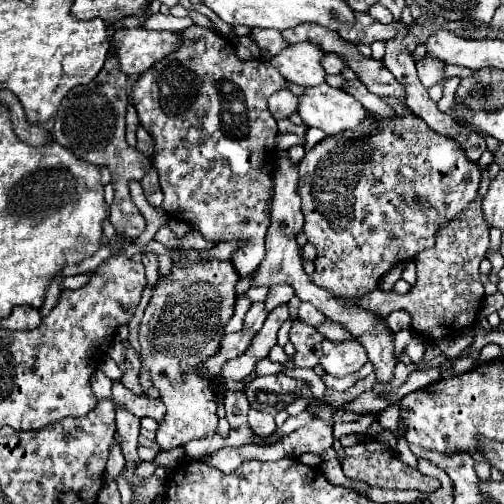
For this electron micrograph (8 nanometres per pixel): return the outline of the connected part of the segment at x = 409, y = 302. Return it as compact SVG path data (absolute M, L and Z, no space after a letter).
M487 168L481 174L477 199L467 207L467 211L463 211L463 215L459 215L459 219L453 219L447 227L439 229L435 247L431 247L427 251L421 251L415 257L417 285L407 295L397 295L393 291L383 291L383 289L377 287L375 291L371 291L365 297L357 299L357 305L371 311L371 313L381 315L381 317L387 317L395 309L405 309L413 317L413 331L417 331L421 335L427 335L433 341L443 339L443 337L449 339L451 335L459 335L459 331L463 331L465 327L473 327L475 321L477 321L477 315L479 315L479 307L481 307L485 296L483 283L479 279L479 263L485 259L485 253L489 249L489 227L487 227L487 221L485 221L485 215L483 215L483 209L481 209L481 201L483 201L487 189L489 189L489 184L490 178Z

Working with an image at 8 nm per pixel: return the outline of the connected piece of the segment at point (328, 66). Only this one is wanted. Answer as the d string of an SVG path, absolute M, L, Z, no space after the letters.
M327 53L327 55L323 55L323 59L321 59L321 65L323 65L323 69L327 71L327 73L339 73L343 67L345 67L345 63L337 57L337 55L331 55L331 53Z

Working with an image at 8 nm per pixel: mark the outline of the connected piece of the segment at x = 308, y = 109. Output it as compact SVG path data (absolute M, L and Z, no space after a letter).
M327 83L307 87L305 95L299 97L297 113L307 127L317 127L327 135L353 131L367 119L367 109L355 97Z

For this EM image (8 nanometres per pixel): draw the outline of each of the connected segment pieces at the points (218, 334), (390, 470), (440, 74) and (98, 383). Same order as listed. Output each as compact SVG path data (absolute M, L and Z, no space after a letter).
M163 225L153 239L173 251L173 265L171 273L163 275L153 289L153 297L141 321L139 343L143 363L149 367L153 385L159 389L161 401L167 407L155 439L165 451L171 451L189 443L191 439L205 439L215 435L217 383L205 377L201 369L209 357L219 353L221 339L225 337L223 329L233 317L237 299L235 285L239 281L239 273L231 261L219 259L205 259L189 267L181 267L181 241L171 233L167 225Z
M365 453L359 457L345 457L341 467L345 477L353 481L361 481L367 487L381 489L415 489L415 491L437 491L441 483L427 475L421 475L417 469L409 469L403 461L399 461L397 453Z
M425 57L417 63L417 75L419 75L419 81L423 83L423 87L429 89L445 79L445 63Z
M97 369L91 376L91 387L95 397L111 397L111 379L101 371Z

